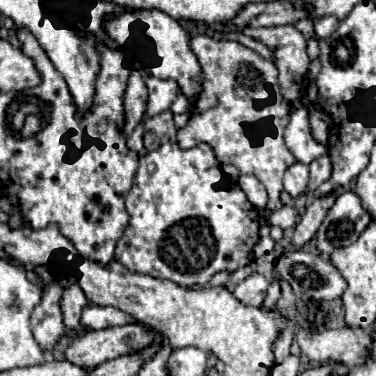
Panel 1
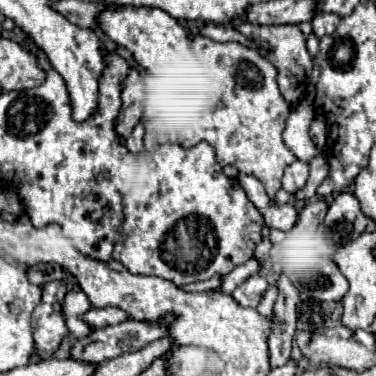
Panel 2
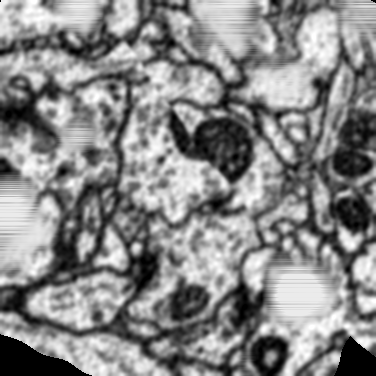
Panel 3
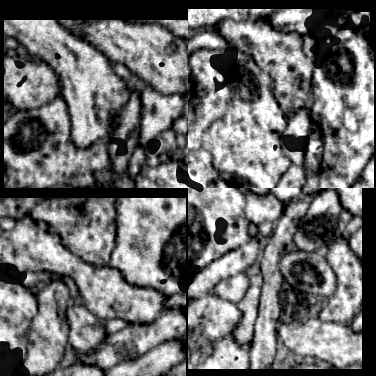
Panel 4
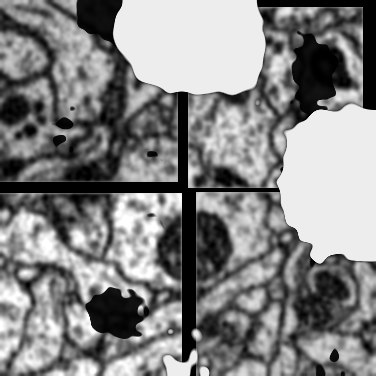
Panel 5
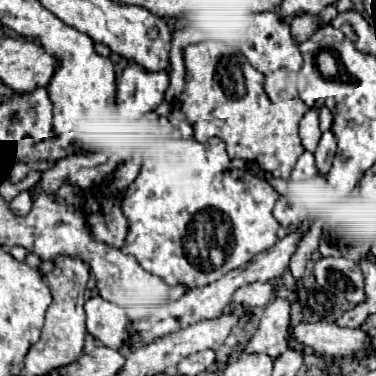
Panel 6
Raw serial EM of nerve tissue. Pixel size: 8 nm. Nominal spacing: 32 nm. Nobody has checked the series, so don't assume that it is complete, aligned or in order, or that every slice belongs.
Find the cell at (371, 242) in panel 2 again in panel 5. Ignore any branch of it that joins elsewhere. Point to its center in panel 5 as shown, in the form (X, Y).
(374, 295)

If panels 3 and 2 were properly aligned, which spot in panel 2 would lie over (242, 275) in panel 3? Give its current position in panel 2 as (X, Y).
(287, 121)

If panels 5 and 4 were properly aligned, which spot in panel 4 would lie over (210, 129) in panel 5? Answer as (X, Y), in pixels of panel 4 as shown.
(221, 132)

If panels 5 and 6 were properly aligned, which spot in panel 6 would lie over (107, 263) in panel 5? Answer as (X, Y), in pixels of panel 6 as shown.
(126, 256)

